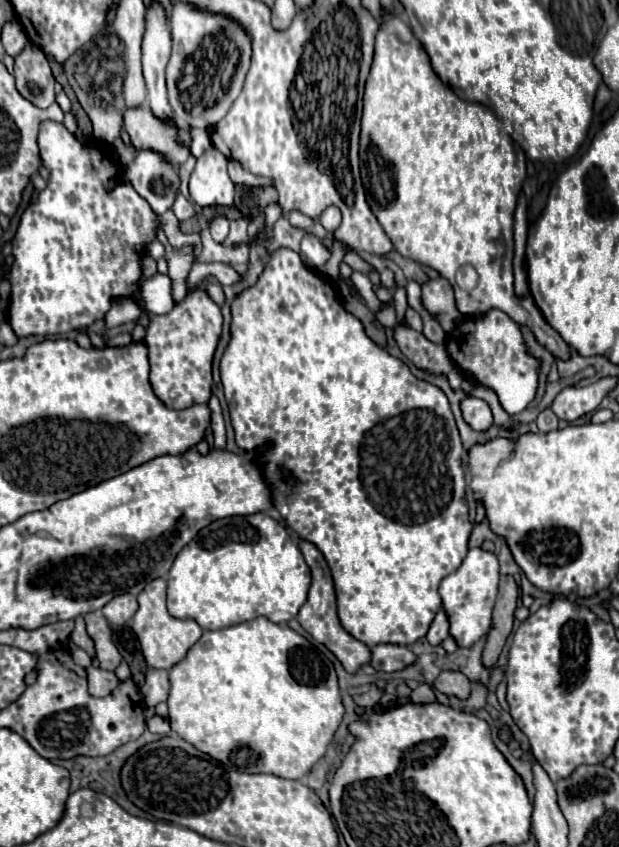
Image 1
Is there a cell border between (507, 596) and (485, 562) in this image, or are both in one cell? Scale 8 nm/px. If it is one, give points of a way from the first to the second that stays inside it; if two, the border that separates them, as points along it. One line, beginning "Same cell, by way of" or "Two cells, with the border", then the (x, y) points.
Two cells, with the border (487, 636), (487, 632), (489, 632), (492, 626), (493, 610), (495, 607), (495, 602), (499, 591), (499, 578), (501, 575)

